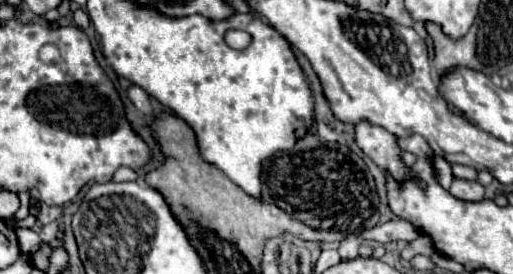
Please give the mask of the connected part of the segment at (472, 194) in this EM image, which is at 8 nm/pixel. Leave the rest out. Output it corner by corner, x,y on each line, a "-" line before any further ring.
453,177
449,193
455,195
457,199
465,199
465,201
481,201
485,197
483,185
479,185
477,181
459,179
459,177

